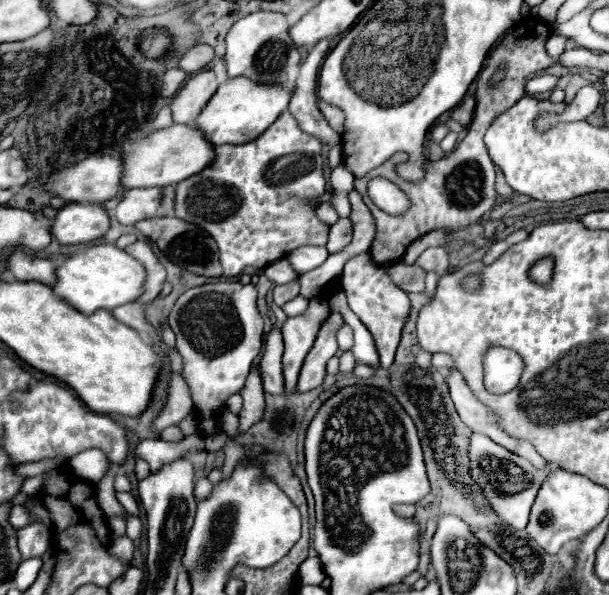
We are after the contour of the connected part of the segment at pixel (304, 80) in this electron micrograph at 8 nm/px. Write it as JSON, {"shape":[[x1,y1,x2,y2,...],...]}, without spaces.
{"shape":[[320,40,308,54,306,62,300,66,300,76,296,80,296,90,294,90,294,96,290,100,290,112,292,116,296,118,298,126,310,134,310,136,316,136,324,146,336,146,340,142,340,134,334,132,328,122,324,120,322,112,318,110,316,106,316,94,314,94,314,88,316,88,316,76,318,76,318,70,322,66,322,60,324,56,328,54,328,40]]}

